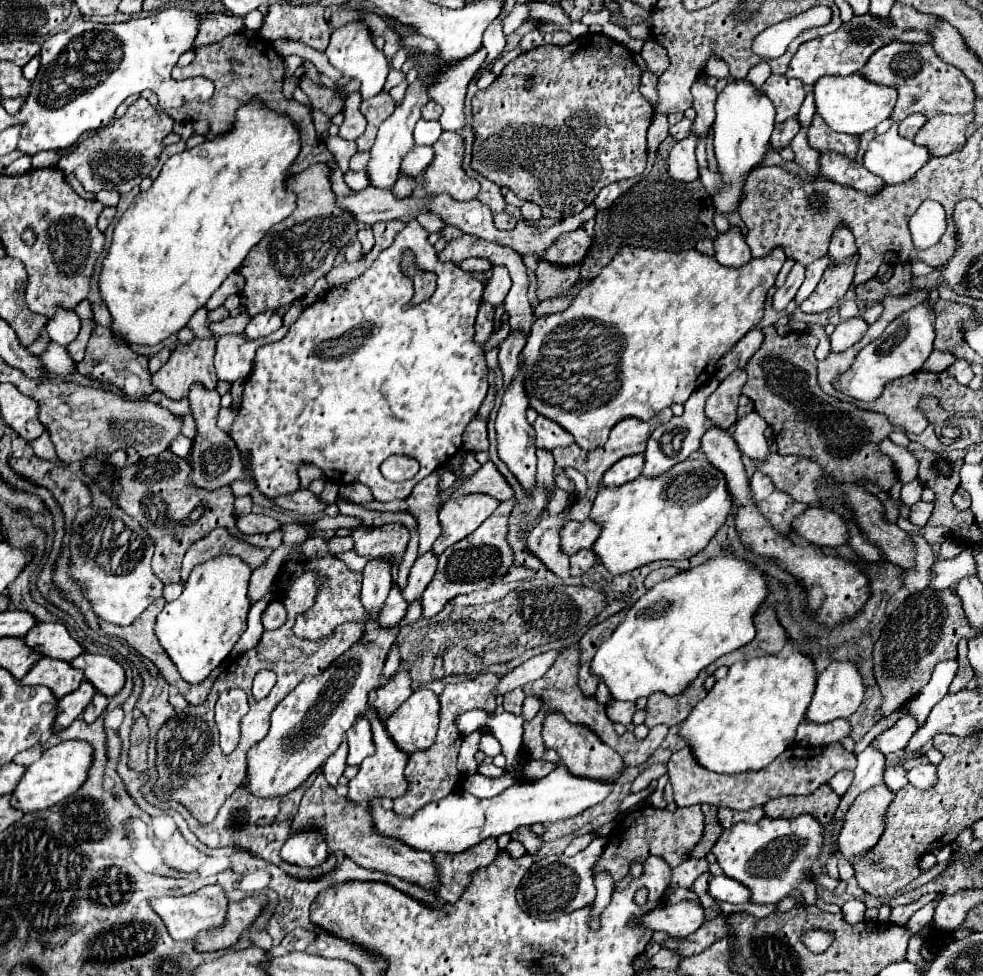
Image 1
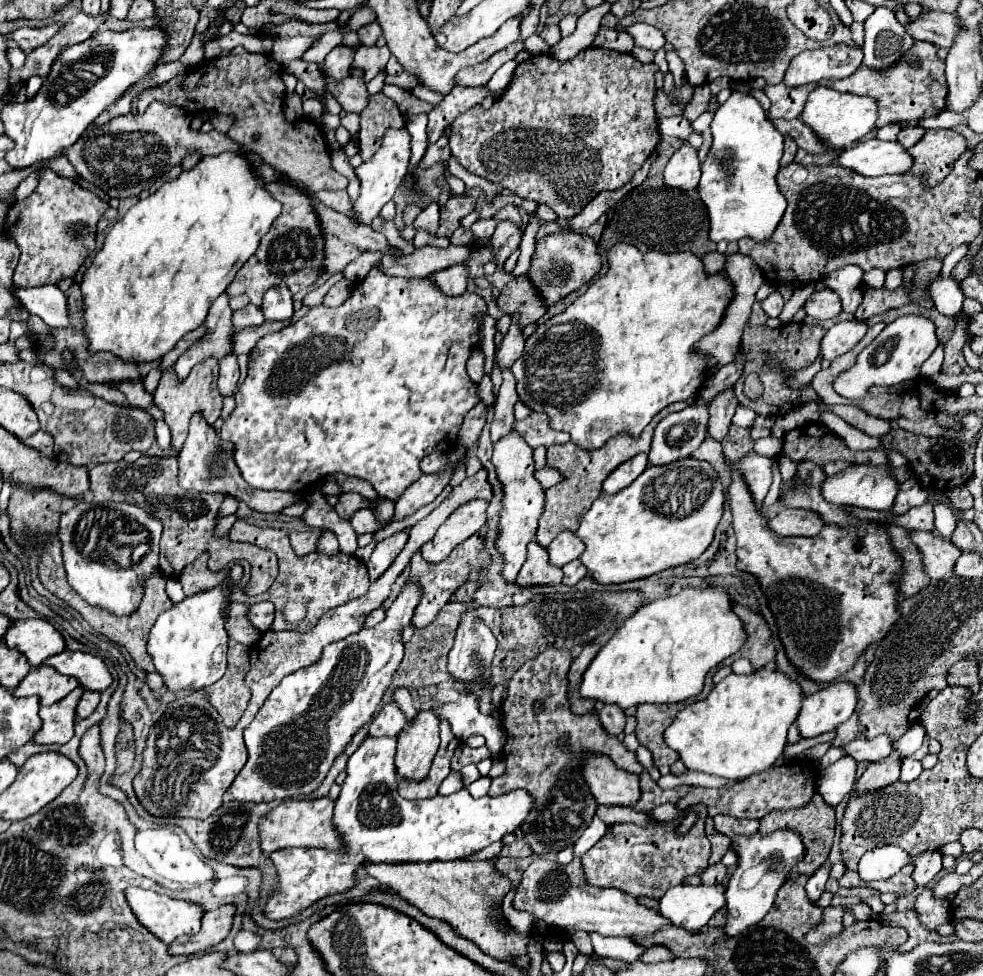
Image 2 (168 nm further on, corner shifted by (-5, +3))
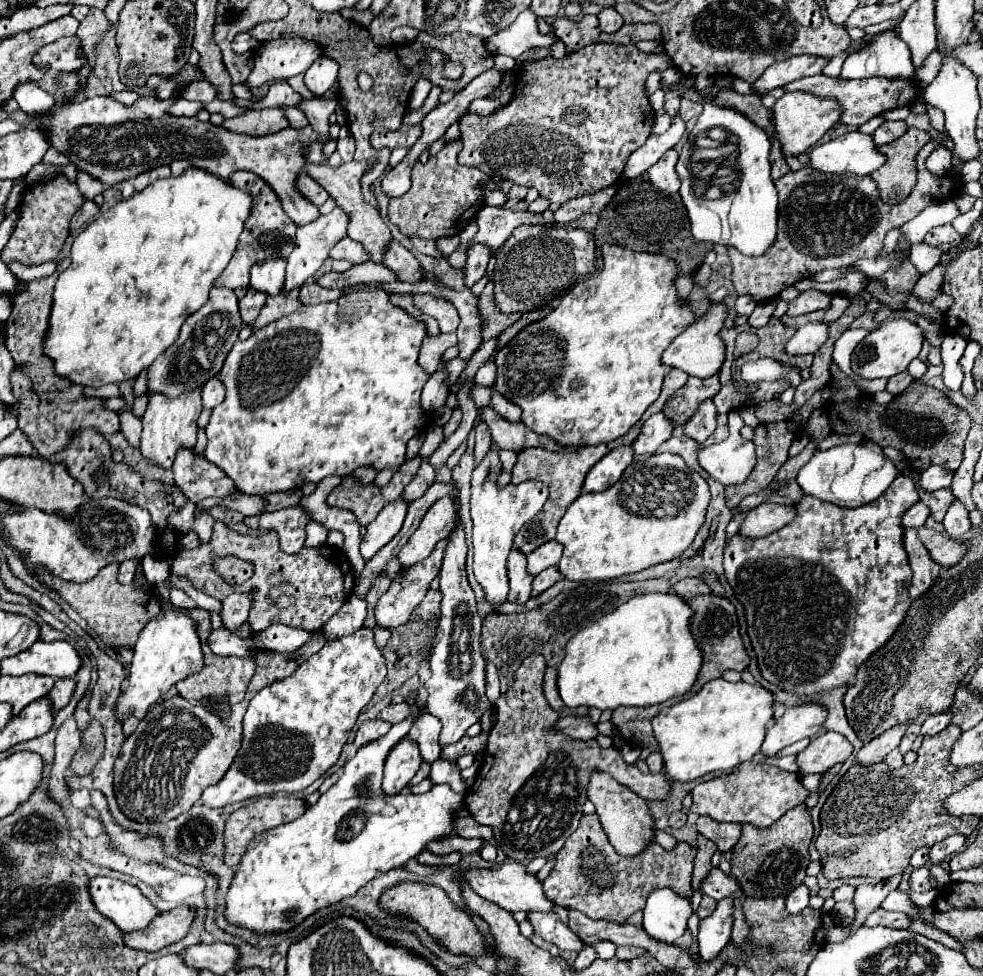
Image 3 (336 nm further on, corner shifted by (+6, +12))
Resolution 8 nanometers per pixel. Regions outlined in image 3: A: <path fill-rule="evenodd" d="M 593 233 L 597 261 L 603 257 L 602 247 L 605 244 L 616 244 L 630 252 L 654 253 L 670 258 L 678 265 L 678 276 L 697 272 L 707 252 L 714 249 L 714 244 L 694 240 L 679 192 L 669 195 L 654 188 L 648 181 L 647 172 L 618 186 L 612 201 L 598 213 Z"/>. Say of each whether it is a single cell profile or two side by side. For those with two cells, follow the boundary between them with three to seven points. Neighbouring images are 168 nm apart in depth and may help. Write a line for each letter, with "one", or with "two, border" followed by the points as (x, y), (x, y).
A: one

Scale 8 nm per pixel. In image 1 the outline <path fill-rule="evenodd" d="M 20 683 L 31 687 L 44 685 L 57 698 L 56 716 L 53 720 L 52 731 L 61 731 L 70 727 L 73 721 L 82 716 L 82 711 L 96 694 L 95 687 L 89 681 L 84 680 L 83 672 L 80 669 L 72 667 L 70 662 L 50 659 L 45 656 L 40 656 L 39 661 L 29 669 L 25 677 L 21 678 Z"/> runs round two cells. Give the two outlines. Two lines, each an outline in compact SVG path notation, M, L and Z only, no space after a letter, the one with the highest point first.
M40 656L39 661L21 678L20 683L31 687L44 685L58 700L77 690L83 680L83 672L72 667L70 662Z
M83 680L77 690L58 699L52 731L61 731L70 727L73 721L82 716L82 711L85 710L95 694L95 687L89 681Z

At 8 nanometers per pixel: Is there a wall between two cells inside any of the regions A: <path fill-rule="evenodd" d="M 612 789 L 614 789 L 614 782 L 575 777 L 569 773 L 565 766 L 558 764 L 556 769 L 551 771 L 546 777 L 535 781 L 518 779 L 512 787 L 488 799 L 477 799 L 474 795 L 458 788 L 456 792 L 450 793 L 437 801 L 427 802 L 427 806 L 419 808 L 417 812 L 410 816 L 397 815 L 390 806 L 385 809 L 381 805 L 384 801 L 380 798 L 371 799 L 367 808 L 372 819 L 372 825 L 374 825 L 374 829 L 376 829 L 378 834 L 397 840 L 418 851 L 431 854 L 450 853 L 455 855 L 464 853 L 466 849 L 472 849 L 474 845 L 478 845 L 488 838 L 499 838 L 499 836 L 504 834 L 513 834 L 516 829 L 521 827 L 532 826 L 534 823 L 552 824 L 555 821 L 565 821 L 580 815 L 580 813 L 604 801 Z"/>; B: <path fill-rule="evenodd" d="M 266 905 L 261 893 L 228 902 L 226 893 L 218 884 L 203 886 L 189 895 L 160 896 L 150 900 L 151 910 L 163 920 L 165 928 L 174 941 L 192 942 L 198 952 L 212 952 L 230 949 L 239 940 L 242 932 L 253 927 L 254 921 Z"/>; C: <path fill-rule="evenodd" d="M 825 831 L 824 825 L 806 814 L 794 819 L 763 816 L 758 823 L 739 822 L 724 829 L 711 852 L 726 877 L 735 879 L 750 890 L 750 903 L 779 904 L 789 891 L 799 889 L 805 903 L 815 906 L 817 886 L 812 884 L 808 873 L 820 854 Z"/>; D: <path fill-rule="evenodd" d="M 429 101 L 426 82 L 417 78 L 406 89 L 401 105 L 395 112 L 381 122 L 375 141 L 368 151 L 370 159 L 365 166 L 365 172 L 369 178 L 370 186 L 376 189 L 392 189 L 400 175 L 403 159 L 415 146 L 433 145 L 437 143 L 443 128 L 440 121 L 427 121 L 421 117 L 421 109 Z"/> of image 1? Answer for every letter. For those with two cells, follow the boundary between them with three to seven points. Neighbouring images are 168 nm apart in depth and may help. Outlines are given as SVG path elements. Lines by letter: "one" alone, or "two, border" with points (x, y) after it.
A: one
B: two, border (228, 902), (222, 923), (218, 927), (201, 931), (194, 938), (193, 942)
C: one
D: two, border (421, 119), (413, 127), (413, 140), (416, 145)

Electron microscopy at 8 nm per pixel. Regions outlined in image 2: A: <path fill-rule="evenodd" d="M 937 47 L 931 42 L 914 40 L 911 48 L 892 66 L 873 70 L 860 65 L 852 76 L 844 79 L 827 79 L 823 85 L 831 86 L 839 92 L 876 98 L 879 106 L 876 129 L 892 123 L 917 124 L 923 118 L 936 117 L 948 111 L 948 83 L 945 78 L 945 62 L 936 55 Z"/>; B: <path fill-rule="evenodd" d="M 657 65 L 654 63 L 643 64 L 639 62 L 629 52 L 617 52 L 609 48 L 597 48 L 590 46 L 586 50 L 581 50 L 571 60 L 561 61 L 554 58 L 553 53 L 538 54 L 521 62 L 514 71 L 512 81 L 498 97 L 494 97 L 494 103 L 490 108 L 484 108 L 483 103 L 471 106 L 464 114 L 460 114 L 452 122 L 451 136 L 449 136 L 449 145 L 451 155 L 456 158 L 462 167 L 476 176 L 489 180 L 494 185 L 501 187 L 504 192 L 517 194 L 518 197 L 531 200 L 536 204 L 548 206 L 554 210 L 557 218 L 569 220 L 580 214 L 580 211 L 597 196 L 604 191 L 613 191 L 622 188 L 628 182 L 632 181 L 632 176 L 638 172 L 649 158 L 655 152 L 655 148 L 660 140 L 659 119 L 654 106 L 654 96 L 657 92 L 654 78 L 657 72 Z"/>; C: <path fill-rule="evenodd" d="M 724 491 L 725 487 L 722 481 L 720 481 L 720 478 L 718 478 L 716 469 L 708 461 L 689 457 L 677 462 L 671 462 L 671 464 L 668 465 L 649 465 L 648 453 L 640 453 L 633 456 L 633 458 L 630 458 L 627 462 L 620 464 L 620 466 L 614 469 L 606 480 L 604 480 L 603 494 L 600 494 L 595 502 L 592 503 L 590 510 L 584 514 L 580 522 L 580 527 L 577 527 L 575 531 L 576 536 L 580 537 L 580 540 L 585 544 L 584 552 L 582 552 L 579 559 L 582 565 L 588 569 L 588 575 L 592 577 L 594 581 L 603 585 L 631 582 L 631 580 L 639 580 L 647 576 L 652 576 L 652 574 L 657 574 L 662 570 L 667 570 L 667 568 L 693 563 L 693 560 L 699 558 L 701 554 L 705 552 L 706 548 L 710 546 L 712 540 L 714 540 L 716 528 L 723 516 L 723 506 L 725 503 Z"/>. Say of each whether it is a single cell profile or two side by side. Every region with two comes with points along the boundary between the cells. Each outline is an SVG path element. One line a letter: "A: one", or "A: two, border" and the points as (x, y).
A: one
B: one
C: two, border (648, 464), (631, 482), (621, 489), (614, 493), (603, 493)

